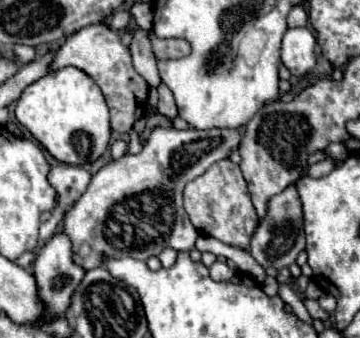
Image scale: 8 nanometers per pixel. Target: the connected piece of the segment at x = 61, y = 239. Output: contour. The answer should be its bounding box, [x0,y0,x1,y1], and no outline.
[33,232,85,316]

